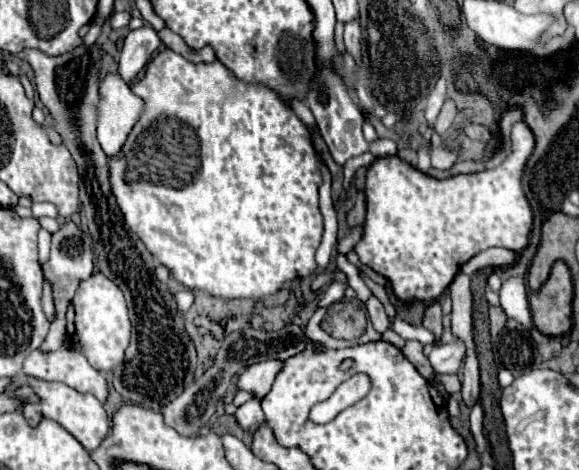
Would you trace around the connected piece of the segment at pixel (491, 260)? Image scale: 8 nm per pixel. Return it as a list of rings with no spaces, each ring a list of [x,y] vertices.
[[[502,247],[489,248],[475,258],[471,258],[467,264],[463,264],[463,272],[469,276],[475,276],[481,270],[497,270],[497,268],[509,268],[517,262],[518,253]]]

